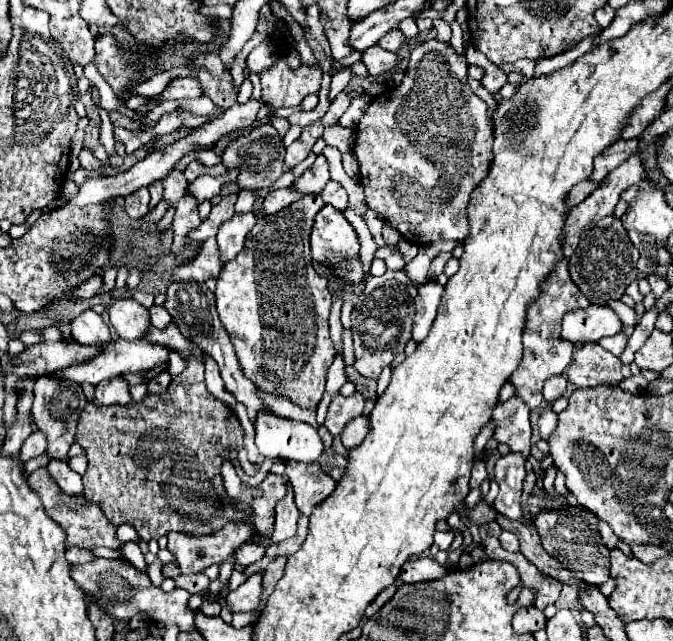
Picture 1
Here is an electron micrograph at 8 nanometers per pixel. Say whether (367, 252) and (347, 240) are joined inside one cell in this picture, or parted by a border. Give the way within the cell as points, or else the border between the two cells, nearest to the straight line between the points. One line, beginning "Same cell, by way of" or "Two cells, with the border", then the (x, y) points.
Two cells, with the border (344, 212), (347, 221), (353, 225), (358, 233), (361, 244), (361, 261), (364, 263), (366, 274), (369, 275)

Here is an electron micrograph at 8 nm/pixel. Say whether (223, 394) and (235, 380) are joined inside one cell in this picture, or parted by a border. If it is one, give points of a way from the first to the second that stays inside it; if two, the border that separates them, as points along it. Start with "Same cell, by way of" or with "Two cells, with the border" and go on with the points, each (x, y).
Two cells, with the border (206, 353), (211, 355), (217, 362), (217, 365), (219, 365), (225, 387), (237, 398), (238, 402)

